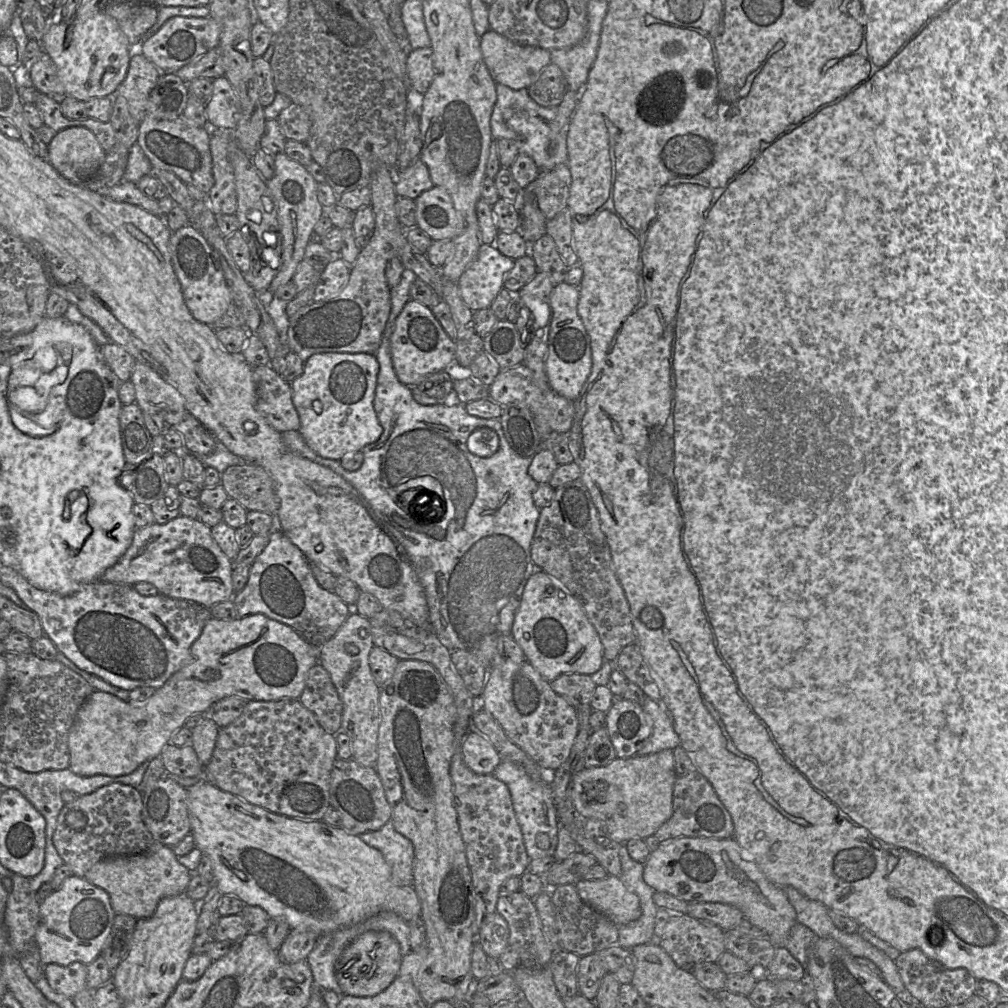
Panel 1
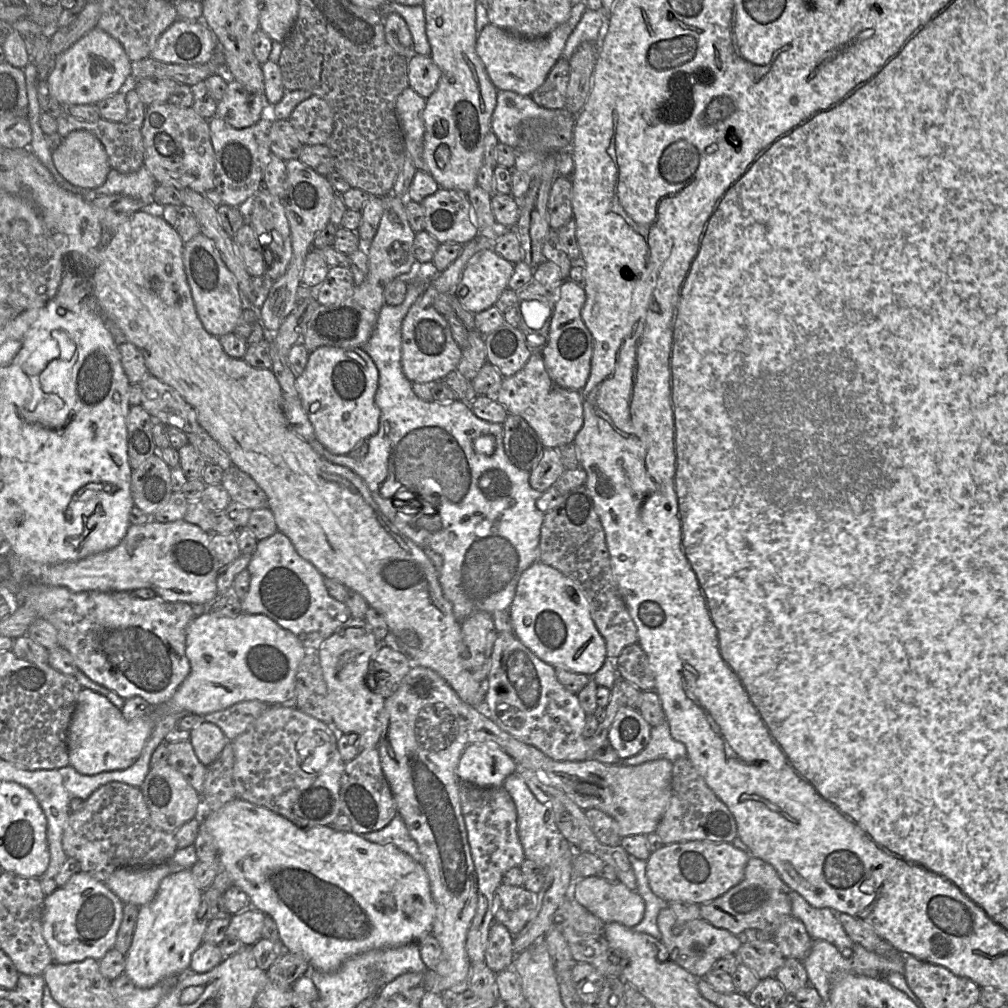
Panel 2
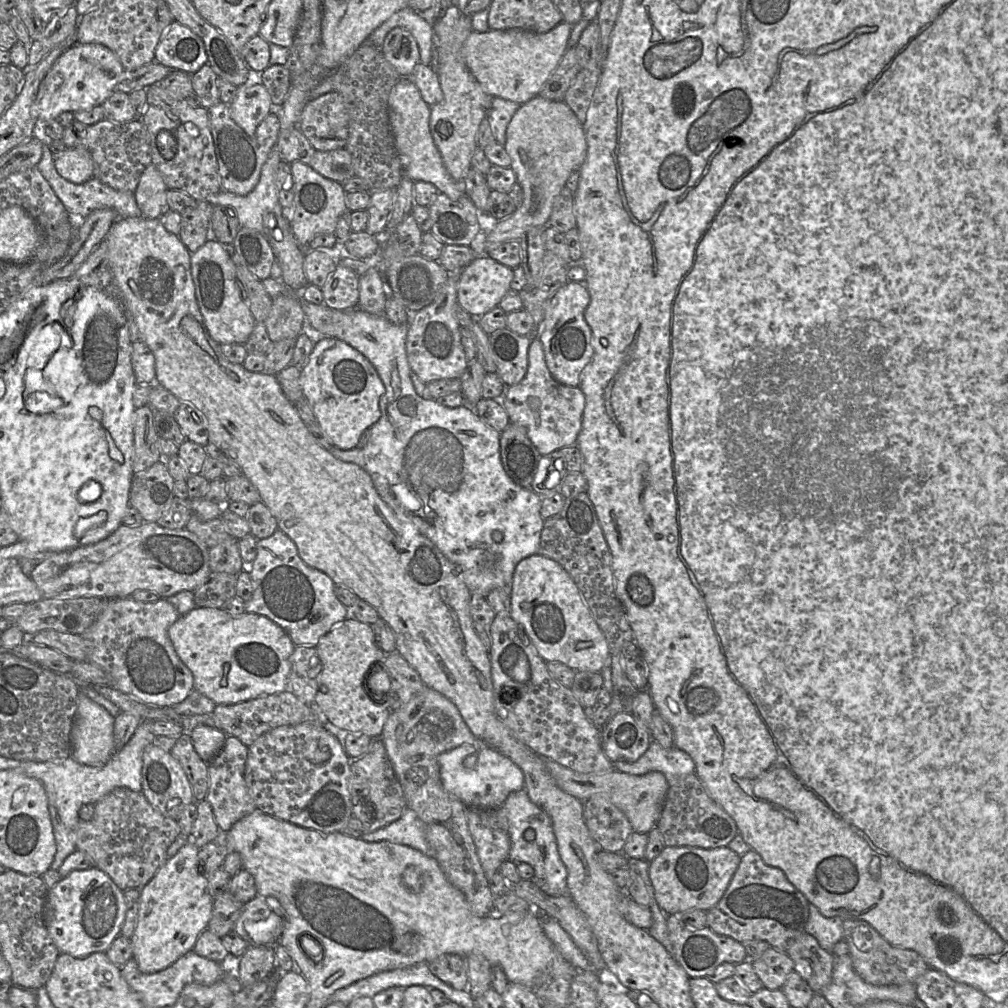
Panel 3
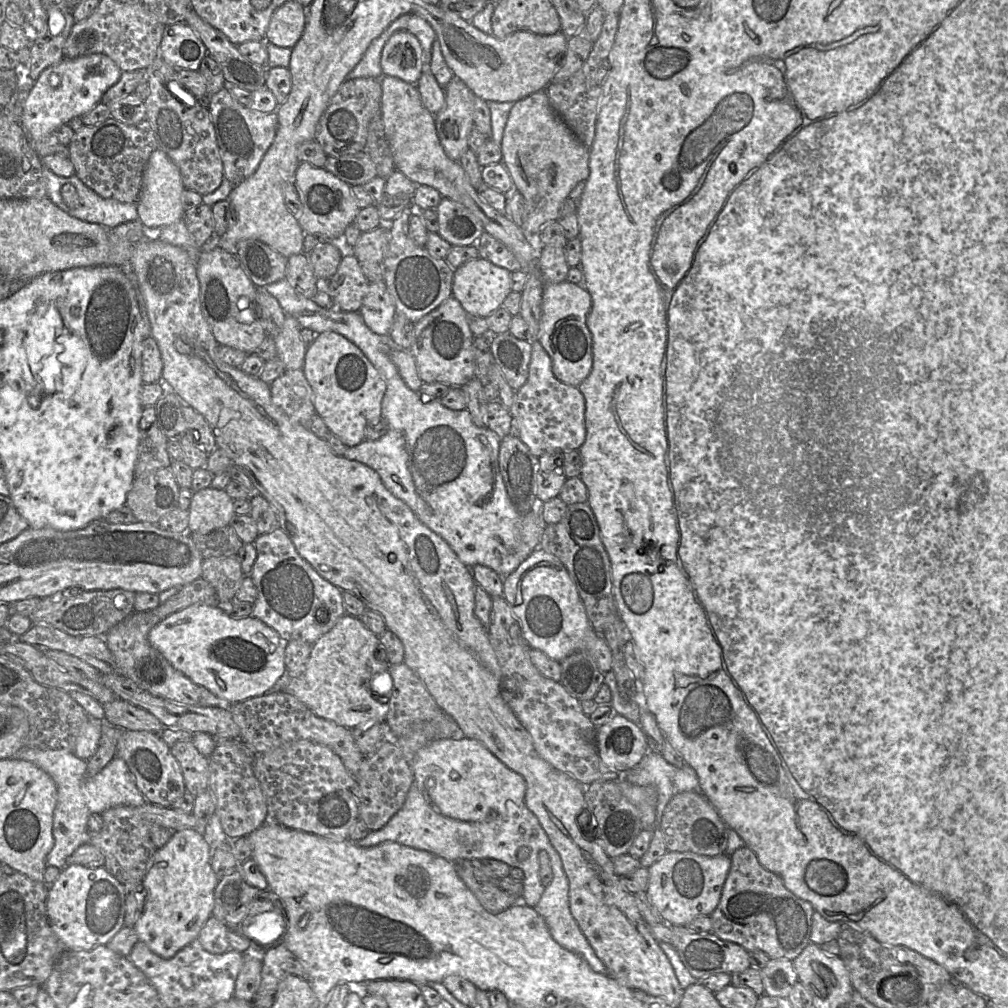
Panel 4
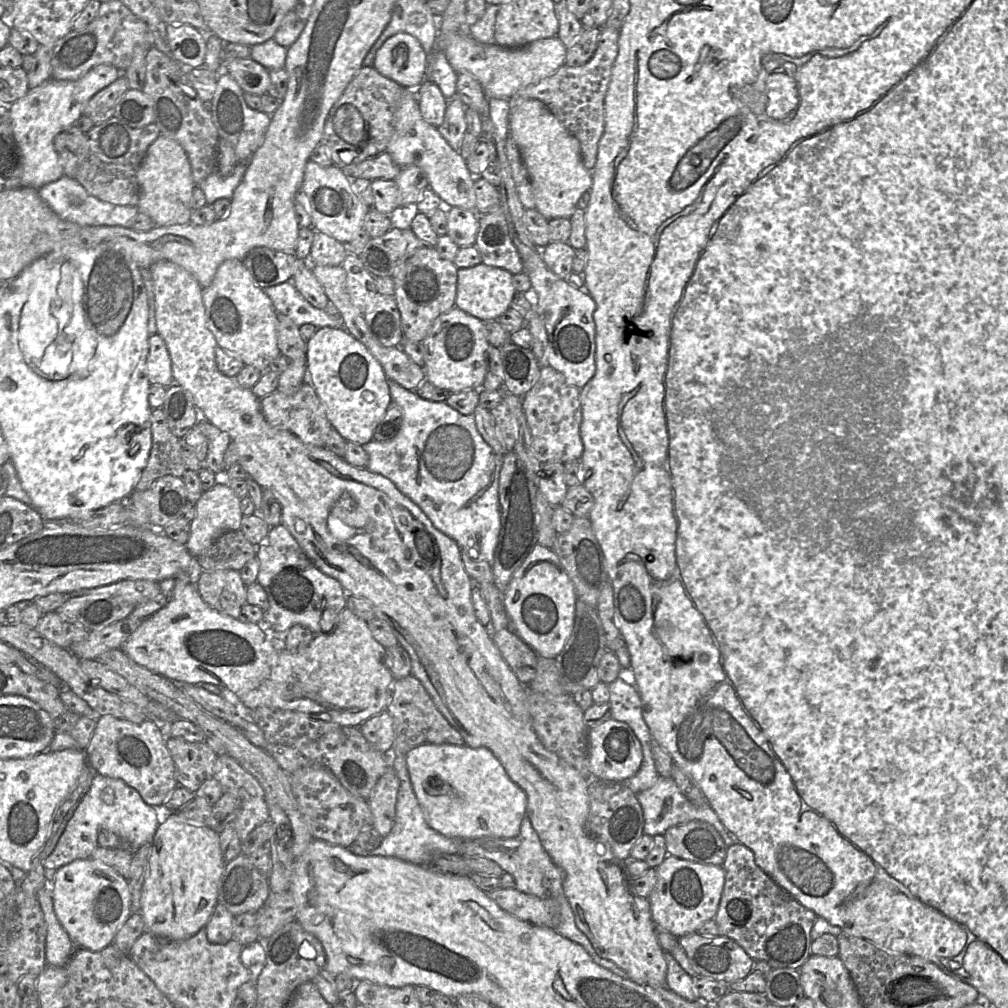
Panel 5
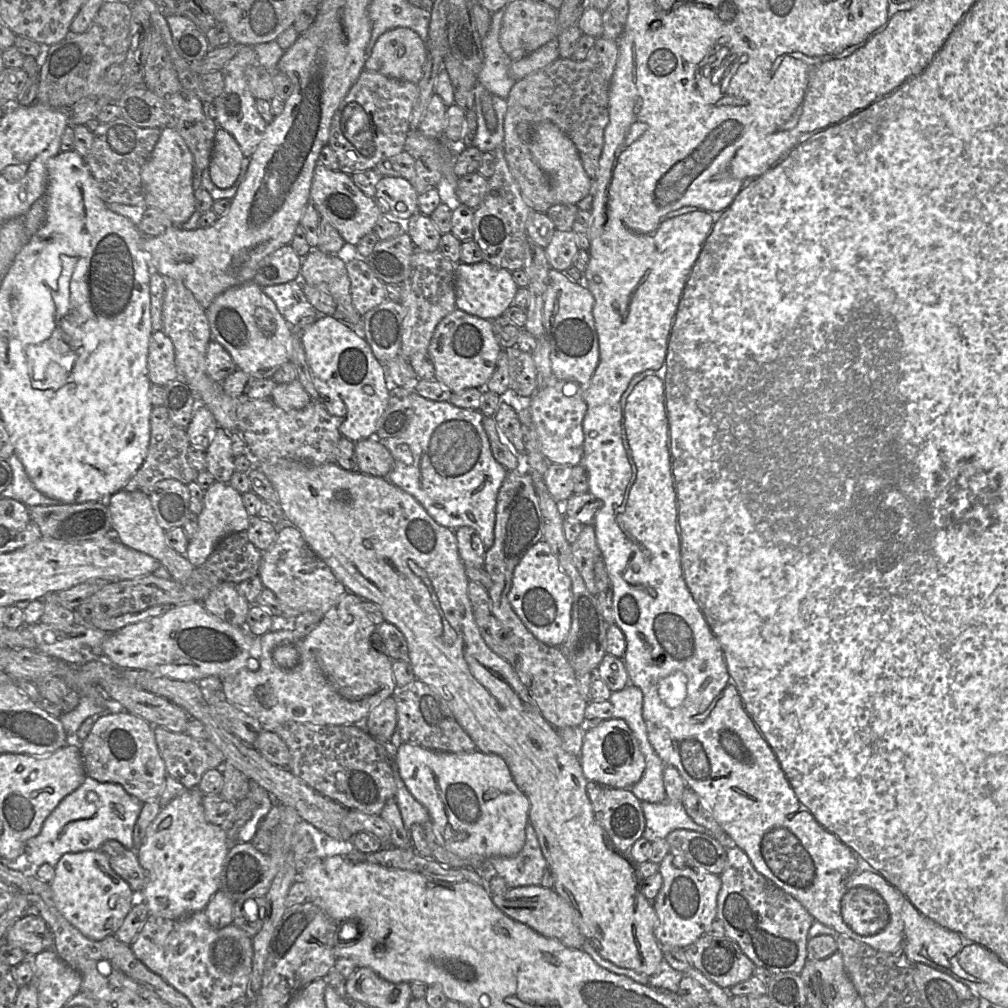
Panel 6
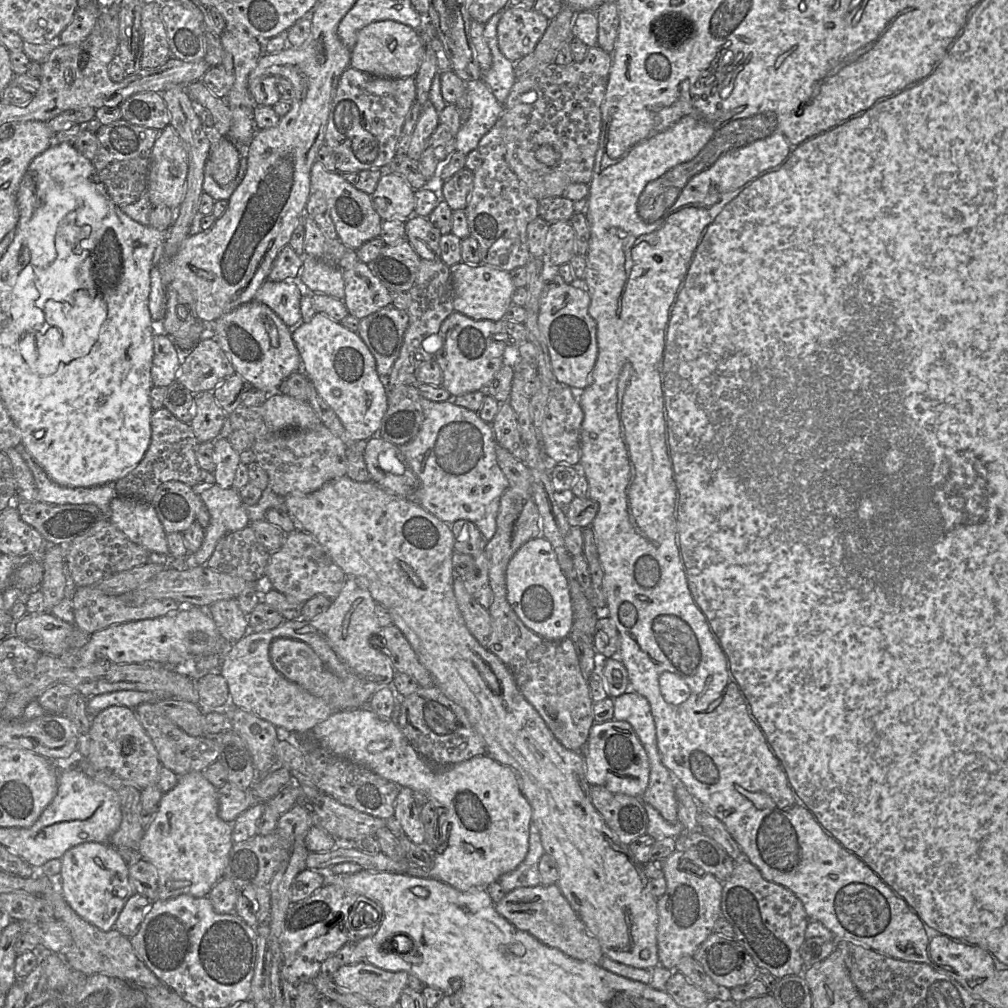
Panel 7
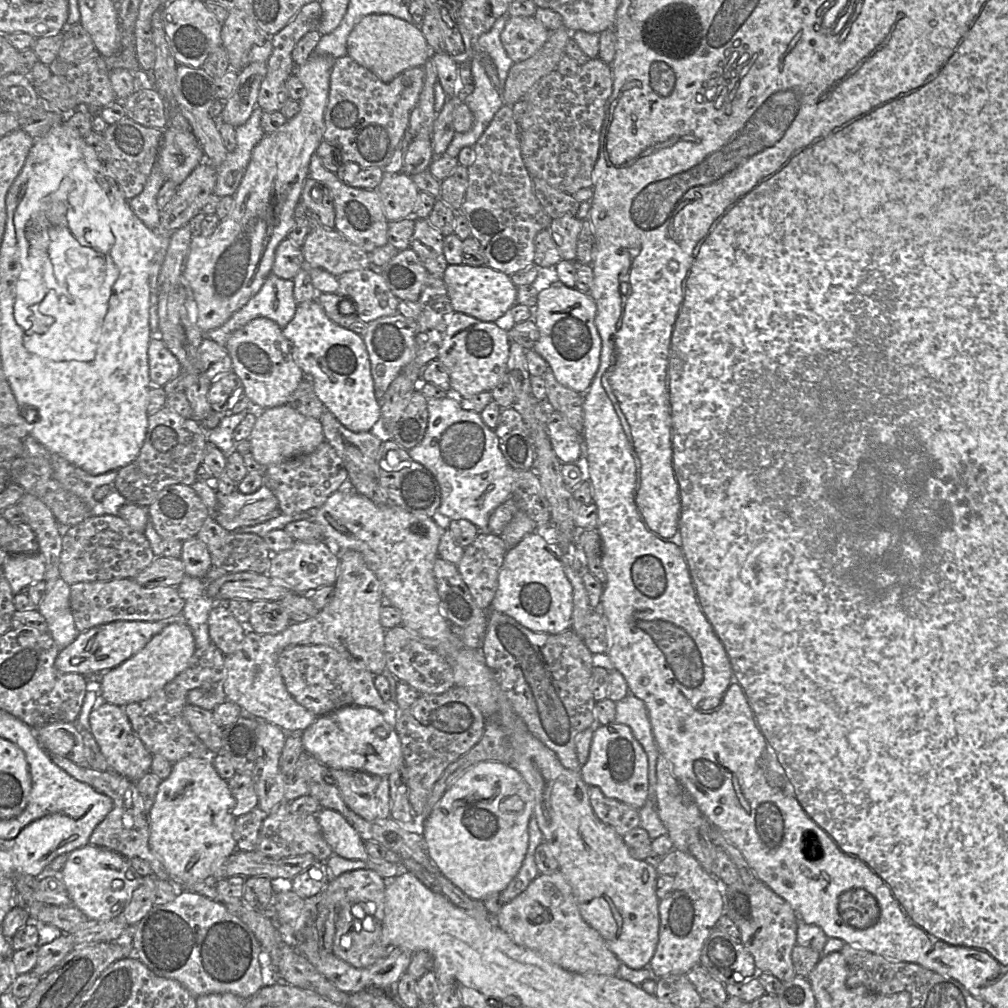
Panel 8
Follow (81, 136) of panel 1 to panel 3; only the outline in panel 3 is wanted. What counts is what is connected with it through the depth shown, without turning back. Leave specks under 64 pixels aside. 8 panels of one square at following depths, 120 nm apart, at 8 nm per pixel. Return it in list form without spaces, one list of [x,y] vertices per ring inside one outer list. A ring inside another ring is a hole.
[[[66,148],[54,155],[54,166],[61,177],[82,184],[94,176],[94,163],[90,152],[83,148]]]

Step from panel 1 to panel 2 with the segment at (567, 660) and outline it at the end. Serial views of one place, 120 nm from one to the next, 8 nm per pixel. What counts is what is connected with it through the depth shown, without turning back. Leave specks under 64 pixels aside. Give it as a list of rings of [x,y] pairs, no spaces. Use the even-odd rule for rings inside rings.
[[[540,561],[533,563],[520,576],[509,608],[514,635],[540,660],[552,667],[593,676],[603,665],[606,643],[596,628],[588,610],[587,601],[574,582],[555,568]]]

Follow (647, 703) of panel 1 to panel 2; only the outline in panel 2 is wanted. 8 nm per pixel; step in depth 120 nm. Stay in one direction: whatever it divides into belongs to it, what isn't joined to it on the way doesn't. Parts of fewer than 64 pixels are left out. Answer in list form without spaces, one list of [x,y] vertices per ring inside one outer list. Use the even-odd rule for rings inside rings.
[[[663,722],[651,727],[651,738],[642,751],[621,762],[635,766],[647,761],[666,759],[673,763],[684,757],[687,757],[685,745],[671,736],[668,723]]]

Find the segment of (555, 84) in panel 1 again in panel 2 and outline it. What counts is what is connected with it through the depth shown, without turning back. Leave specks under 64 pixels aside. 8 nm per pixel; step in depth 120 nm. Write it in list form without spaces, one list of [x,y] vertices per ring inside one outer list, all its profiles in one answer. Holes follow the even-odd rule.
[[[560,57],[544,83],[530,95],[532,100],[547,109],[565,108],[569,76],[569,61]]]

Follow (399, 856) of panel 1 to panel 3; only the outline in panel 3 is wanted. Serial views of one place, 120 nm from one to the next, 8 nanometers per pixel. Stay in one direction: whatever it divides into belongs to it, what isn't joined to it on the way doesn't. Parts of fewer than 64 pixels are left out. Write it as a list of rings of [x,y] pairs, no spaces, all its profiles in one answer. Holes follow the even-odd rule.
[[[408,807],[399,819],[376,831],[364,833],[361,839],[366,842],[390,841],[417,849],[427,856],[435,855],[427,841],[423,822]]]

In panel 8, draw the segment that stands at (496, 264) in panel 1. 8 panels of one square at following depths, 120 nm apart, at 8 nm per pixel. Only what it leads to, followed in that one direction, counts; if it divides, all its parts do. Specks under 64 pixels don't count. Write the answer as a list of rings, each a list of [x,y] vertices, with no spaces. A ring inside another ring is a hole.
[[[448,264],[443,274],[443,280],[453,310],[481,321],[495,322],[507,319],[506,313],[517,303],[517,286],[514,285],[510,276],[486,265]]]

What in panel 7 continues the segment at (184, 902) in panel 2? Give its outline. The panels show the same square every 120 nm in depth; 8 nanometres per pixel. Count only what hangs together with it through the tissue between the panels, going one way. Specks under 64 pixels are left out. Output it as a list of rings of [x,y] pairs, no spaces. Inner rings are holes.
[[[191,772],[178,777],[177,785],[163,794],[159,810],[146,828],[138,849],[142,859],[153,864],[158,871],[158,900],[183,894],[195,897],[208,896],[213,886],[224,877],[229,855],[234,846],[233,824],[225,822],[218,814],[218,789],[206,779],[204,772]]]

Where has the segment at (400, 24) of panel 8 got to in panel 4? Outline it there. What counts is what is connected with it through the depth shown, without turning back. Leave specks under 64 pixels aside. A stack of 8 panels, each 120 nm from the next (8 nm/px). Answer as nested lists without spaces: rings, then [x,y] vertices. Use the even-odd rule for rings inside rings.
[[[406,30],[395,32],[382,49],[380,65],[383,75],[416,84],[426,69],[419,40]]]

